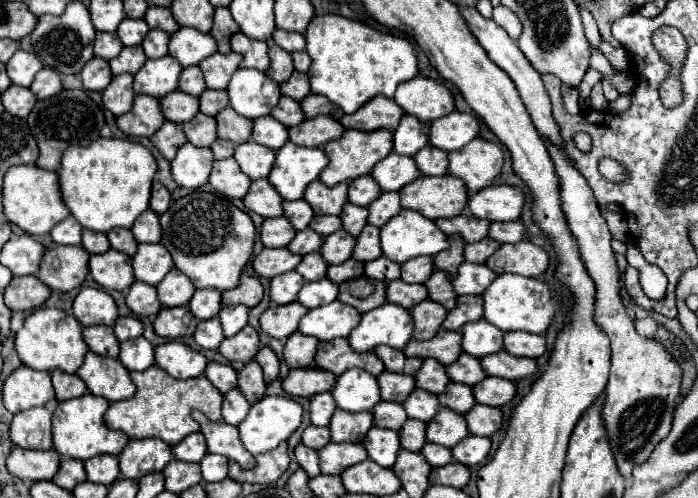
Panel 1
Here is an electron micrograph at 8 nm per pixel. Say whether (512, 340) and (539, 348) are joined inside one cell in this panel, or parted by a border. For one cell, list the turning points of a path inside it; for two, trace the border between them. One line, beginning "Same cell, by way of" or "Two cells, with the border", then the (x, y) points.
Same cell, by way of (531, 341)

